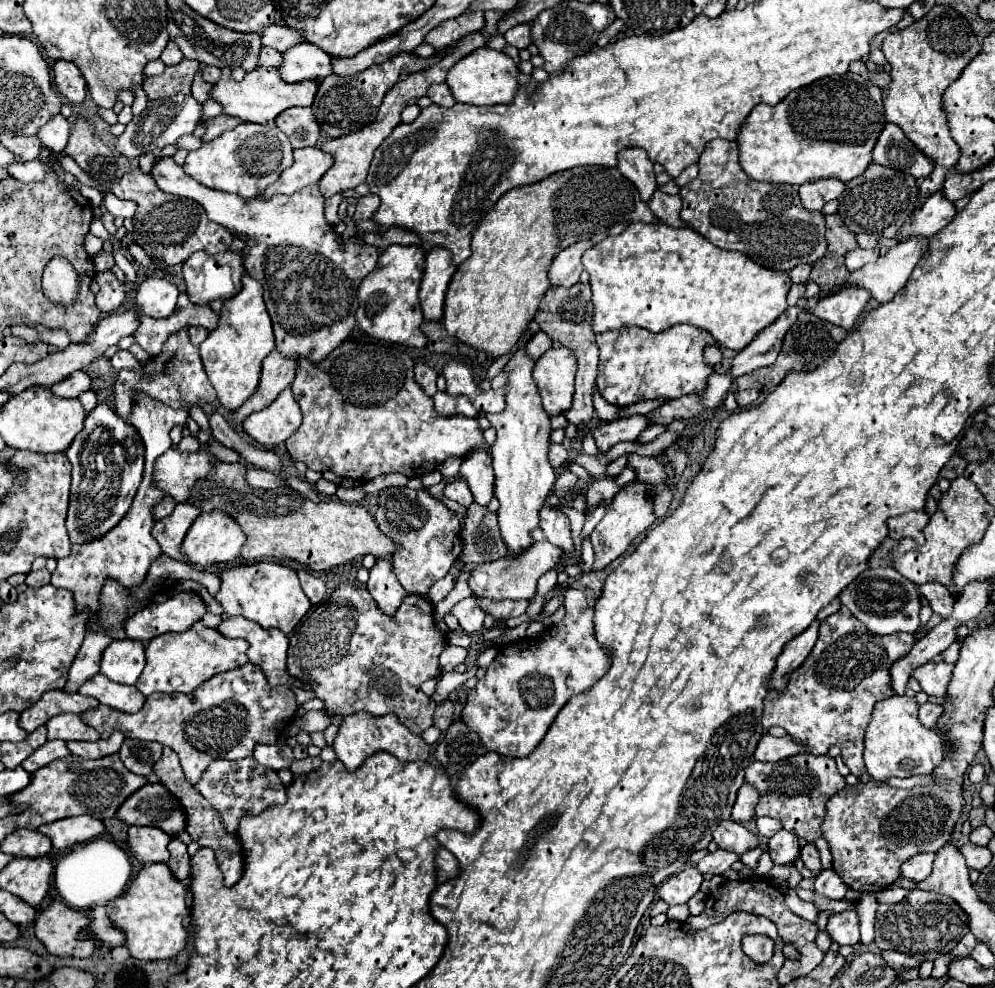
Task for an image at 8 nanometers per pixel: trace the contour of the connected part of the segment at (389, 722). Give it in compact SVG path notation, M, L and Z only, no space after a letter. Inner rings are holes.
M354 713L348 715L342 725L340 731L334 739L334 753L336 757L346 765L348 771L356 771L370 755L378 753L378 751L386 751L390 755L394 755L398 761L426 761L430 757L430 745L426 745L422 741L422 737L410 733L394 713L388 713L384 717L372 717L368 713Z

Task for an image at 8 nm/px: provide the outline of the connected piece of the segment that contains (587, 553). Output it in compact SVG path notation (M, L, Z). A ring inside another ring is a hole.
M582 539L582 559L580 559L580 563L578 563L580 571L582 571L582 573L590 573L592 561L594 561L594 549L592 549L592 545L590 545L588 539Z

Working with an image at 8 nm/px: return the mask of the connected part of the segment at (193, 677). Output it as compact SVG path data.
M198 621L184 633L166 633L148 641L146 665L138 677L136 689L146 697L152 693L192 693L212 675L244 665L248 661L246 651L248 643L244 639L224 639L216 629L208 629Z

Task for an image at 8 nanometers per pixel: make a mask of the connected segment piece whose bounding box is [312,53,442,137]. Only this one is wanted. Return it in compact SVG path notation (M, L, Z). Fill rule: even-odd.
M398 53L392 59L388 59L386 63L372 65L372 67L348 77L348 81L344 77L326 79L324 83L320 83L318 93L314 97L314 103L312 103L312 109L316 113L316 119L320 121L322 133L328 137L342 137L342 135L360 131L362 127L370 125L376 119L378 107L380 107L386 91L392 85L396 85L402 77L406 77L410 73L416 73L416 71L422 71L422 69L434 65L434 61L440 61L440 57L442 57L442 53L438 53L430 59L422 59L422 57L416 57L412 53ZM318 103L328 107L328 109L318 109Z

